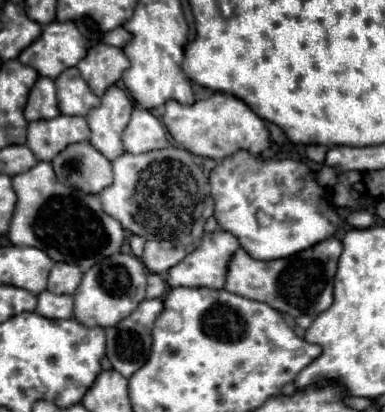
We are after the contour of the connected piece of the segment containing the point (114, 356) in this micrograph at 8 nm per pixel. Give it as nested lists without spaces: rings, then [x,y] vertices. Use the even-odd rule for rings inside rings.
[[[144,300],[118,326],[106,328],[106,356],[114,370],[130,378],[148,358],[152,326],[162,312],[162,300]]]

